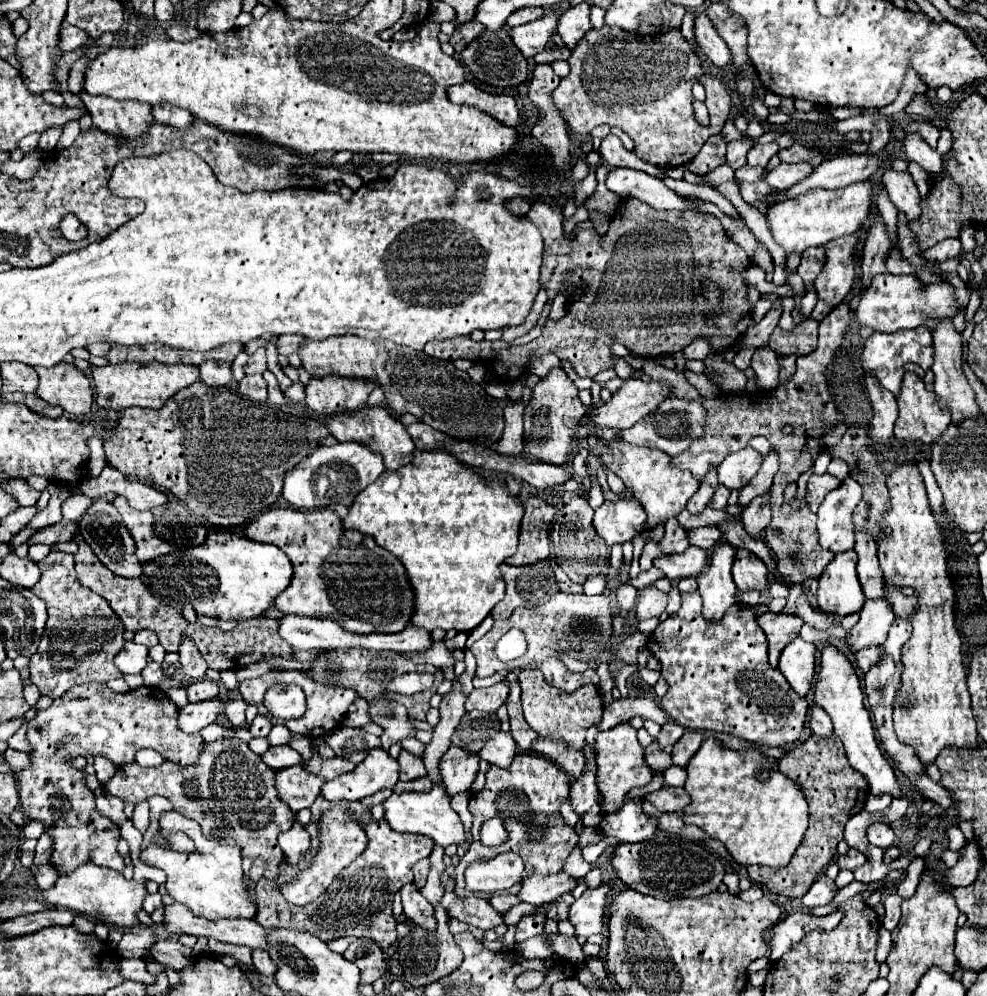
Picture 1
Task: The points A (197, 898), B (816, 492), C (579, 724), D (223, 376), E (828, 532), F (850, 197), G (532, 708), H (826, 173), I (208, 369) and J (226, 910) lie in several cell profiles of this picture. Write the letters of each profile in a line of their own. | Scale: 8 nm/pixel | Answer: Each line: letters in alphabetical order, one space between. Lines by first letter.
A J
B
C G
D I
E
F
H

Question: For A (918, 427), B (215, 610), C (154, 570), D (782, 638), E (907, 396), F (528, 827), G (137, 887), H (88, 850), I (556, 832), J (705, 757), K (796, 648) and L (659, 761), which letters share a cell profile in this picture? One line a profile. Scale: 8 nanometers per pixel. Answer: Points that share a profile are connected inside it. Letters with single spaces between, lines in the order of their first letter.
A E
B C
D
F I
G
H
J
K
L

